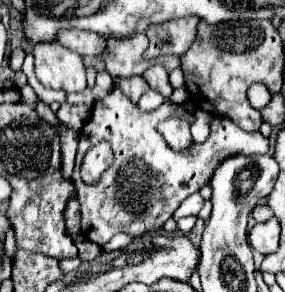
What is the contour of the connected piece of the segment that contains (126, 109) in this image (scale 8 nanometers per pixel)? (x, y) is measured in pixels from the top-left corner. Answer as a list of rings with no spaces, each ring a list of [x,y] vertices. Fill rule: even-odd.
[[[117,87],[95,103],[91,119],[79,133],[77,163],[71,176],[81,203],[81,231],[91,243],[103,247],[117,233],[127,233],[137,239],[147,233],[157,233],[165,221],[173,217],[183,199],[209,183],[215,167],[225,157],[235,153],[261,155],[269,151],[269,139],[265,139],[259,131],[243,131],[231,119],[215,115],[209,121],[211,133],[205,143],[195,143],[193,149],[175,153],[167,147],[163,135],[157,131],[157,125],[167,117],[179,117],[187,123],[195,121],[191,113],[175,103],[163,103],[155,111],[141,111]],[[101,141],[111,145],[115,163],[103,173],[103,179],[99,179],[97,185],[87,185],[81,181],[79,167],[83,155]]]

